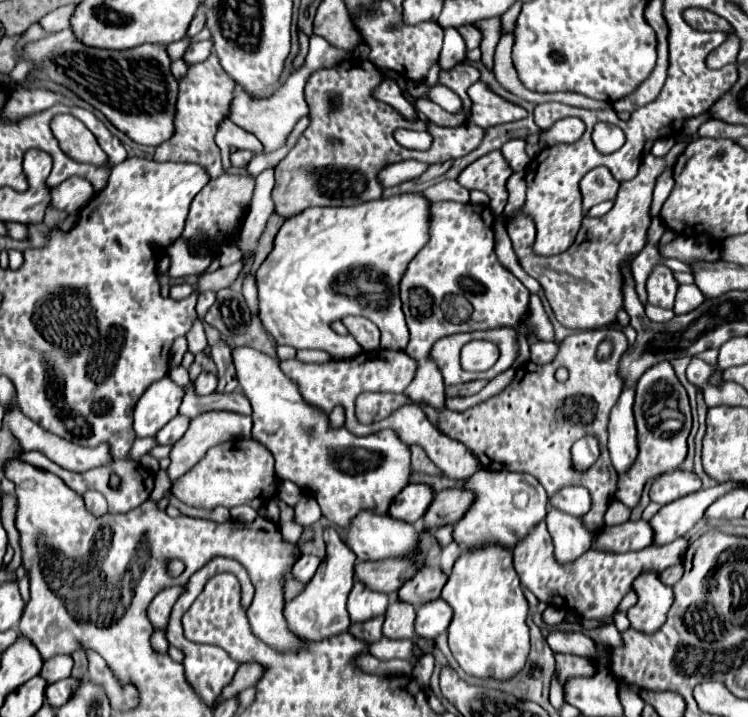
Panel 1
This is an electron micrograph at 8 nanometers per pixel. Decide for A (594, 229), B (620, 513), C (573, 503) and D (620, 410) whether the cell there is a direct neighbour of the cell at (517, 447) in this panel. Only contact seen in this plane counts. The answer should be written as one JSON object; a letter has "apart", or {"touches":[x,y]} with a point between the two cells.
{"A":{"touches":[592,329]},"B":{"touches":[605,511]},"C":{"touches":[577,486]},"D":{"touches":[607,433]}}

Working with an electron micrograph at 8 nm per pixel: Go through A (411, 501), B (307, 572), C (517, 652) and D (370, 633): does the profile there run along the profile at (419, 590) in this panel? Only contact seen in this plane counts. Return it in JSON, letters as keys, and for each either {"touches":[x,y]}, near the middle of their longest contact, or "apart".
{"A":"apart","B":"apart","C":{"touches":[442,586]},"D":"apart"}

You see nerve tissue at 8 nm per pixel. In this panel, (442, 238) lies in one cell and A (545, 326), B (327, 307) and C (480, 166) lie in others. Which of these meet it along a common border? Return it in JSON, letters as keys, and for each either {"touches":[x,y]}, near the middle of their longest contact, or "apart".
{"A":{"touches":[529,308]},"B":{"touches":[403,275]},"C":{"touches":[491,211]}}

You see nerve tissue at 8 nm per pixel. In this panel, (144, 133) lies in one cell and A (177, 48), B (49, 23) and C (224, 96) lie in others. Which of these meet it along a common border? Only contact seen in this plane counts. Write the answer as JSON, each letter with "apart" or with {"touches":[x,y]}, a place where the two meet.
{"A":{"touches":[169,53]},"B":{"touches":[58,31]},"C":{"touches":[174,117]}}

